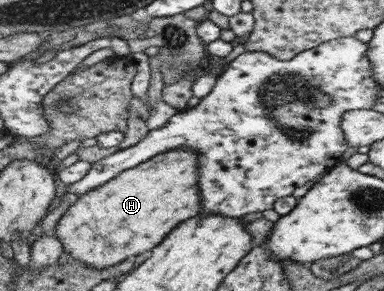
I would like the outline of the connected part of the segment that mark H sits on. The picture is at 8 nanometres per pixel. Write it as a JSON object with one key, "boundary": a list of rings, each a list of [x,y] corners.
{"boundary":[[[180,147],[160,153],[138,167],[119,173],[102,187],[86,193],[81,198],[77,197],[61,217],[54,236],[62,241],[65,251],[71,257],[94,269],[108,269],[126,261],[132,255],[152,251],[183,221],[202,215],[204,205],[199,193],[199,163],[200,155],[196,151],[192,151],[190,147]]]}

